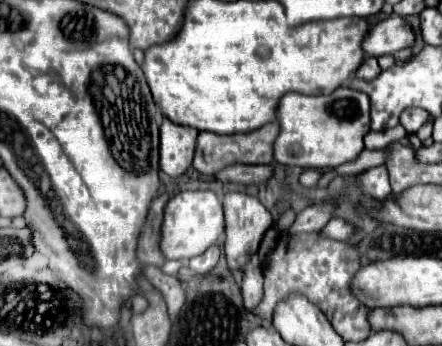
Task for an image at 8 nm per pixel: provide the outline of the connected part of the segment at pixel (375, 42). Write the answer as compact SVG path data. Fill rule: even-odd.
M388 17L376 23L362 39L362 49L370 57L392 55L404 47L414 45L414 33L402 17Z

